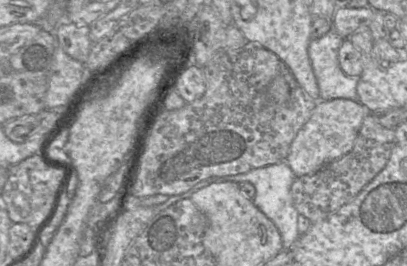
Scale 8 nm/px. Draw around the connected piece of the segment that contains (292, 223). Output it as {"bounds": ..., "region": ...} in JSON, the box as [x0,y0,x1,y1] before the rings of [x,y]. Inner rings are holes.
{"bounds":[179,161,299,249],"region":[[[283,161],[276,164],[268,165],[265,167],[255,168],[246,173],[241,173],[237,175],[228,175],[223,177],[211,177],[205,179],[195,186],[193,186],[189,191],[184,193],[184,198],[179,199],[190,199],[191,196],[199,191],[200,189],[209,186],[216,182],[249,182],[256,190],[256,194],[253,198],[253,203],[255,206],[262,211],[277,227],[283,242],[283,249],[290,249],[291,245],[298,239],[298,216],[299,213],[296,210],[291,195],[291,186],[296,176],[289,167],[289,165]]]}

